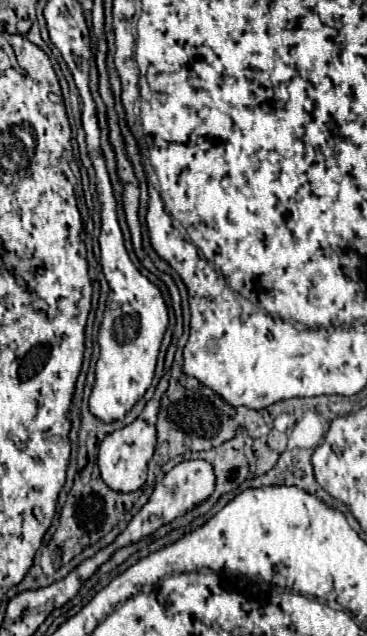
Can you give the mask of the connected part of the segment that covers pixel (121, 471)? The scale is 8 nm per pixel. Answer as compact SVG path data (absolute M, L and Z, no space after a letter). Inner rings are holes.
M158 385L152 401L148 401L148 405L144 407L144 411L138 415L138 419L114 433L110 433L102 443L100 443L100 453L98 453L98 467L102 473L102 481L114 489L114 491L122 491L122 493L130 493L140 489L146 483L146 465L152 459L154 453L154 445L156 445L156 415L158 415L158 407L160 407L160 399L164 395L166 387Z

